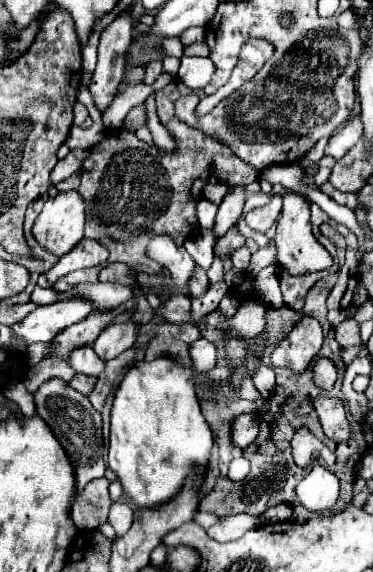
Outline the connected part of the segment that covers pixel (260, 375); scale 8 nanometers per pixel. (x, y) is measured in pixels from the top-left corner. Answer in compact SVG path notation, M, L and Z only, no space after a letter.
M256 362L253 374L253 382L263 398L268 399L275 388L276 375L272 368L264 363Z

